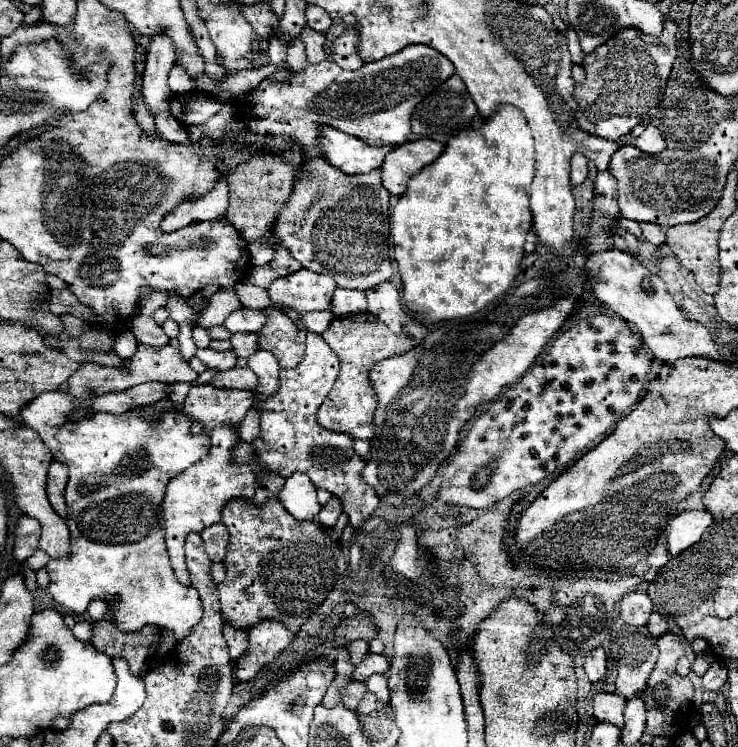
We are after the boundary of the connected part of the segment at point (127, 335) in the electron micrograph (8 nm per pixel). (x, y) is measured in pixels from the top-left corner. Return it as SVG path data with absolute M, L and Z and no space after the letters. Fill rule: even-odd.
M130 330L120 332L120 334L116 336L116 340L114 340L114 352L116 352L120 358L130 360L136 350L138 350L138 340L136 340L136 336L134 336Z

